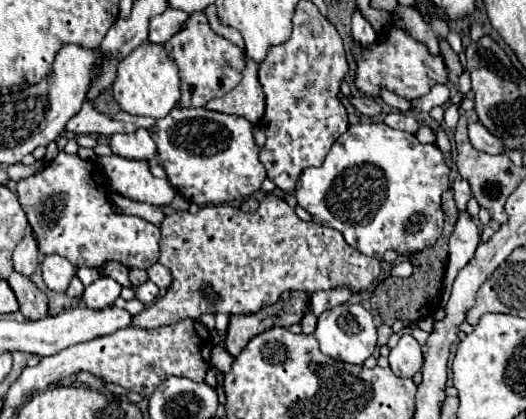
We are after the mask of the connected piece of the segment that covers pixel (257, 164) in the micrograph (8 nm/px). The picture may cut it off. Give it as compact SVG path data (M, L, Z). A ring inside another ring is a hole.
M111 60L103 68L103 76L91 84L83 108L67 122L67 130L73 134L103 134L113 136L117 132L135 132L139 128L149 130L161 156L171 186L189 202L199 206L241 202L257 192L265 180L265 166L259 160L259 148L253 140L253 124L241 116L211 112L207 108L173 108L165 118L141 118L127 112L117 116L105 116L93 108L92 99L102 89L112 85L117 76L117 60Z

